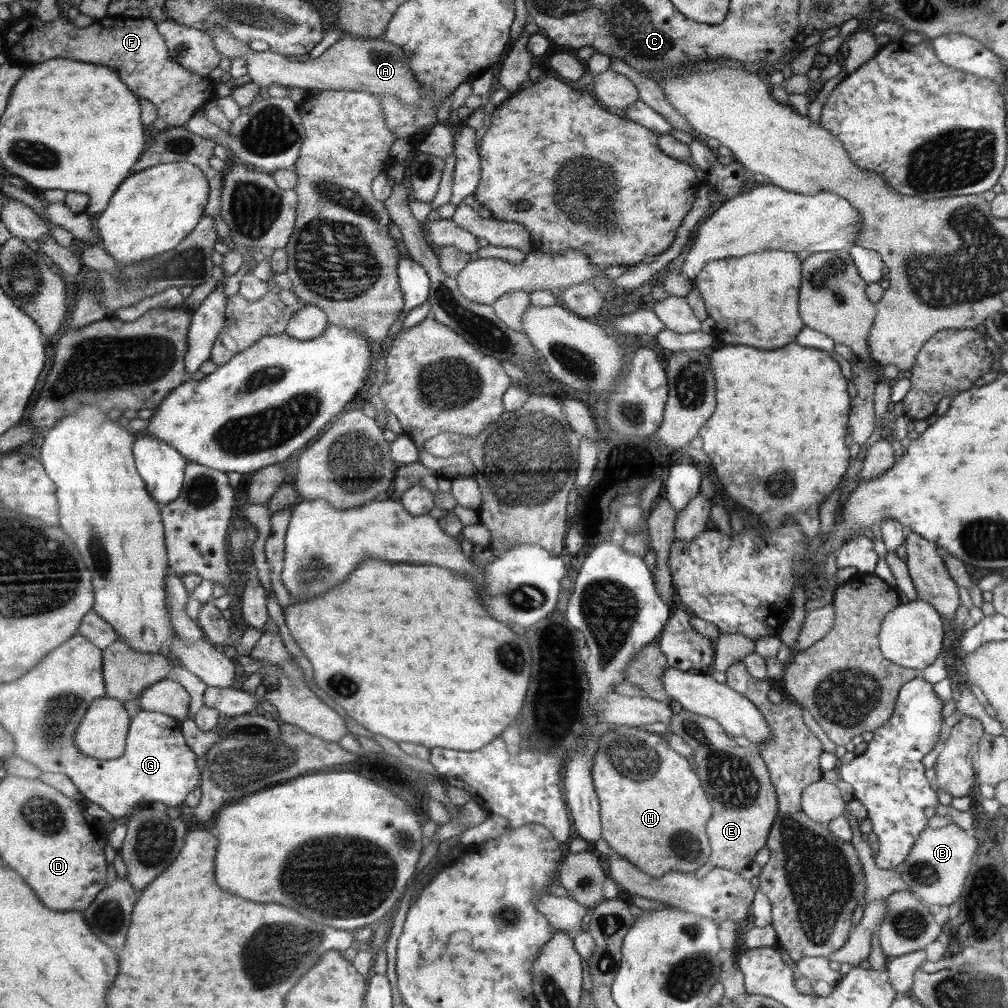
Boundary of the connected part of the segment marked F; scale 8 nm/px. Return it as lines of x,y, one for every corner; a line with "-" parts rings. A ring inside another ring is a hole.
27,14
20,18
12,18
7,26
1,31
5,43
6,57
8,60
21,63
32,64
34,62
46,62
52,58
70,58
76,61
82,61
102,66
107,66
114,70
119,77
128,84
128,88
139,98
149,100
155,107
158,116
167,122
170,127
182,127
190,117
206,102
216,98
216,84
210,81
208,77
195,74
187,70
185,66
174,61
168,55
168,47
164,42
164,37
160,36
152,18
130,18
124,14
119,16
106,15
84,28
77,27
62,19
52,20
52,22
42,22
38,16

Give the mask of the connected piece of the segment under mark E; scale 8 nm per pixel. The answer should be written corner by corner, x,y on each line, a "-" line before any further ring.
684,708
681,712
672,715
668,730
683,738
684,742
694,750
695,770
712,805
712,815
706,826
711,846
709,863
741,873
753,862
756,852
766,846
771,826
778,815
779,807
775,787
772,785
768,768
761,758
760,751
753,745
746,746
746,748
738,746
716,720

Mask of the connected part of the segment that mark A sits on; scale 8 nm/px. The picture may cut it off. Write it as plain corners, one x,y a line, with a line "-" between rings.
208,28
206,33
212,35
214,47
220,51
221,58
242,57
246,59
247,73
252,83
261,86
280,84
285,87
303,88
321,91
350,90
367,92
372,95
396,95
406,105
416,105
418,95
422,91
422,84
413,78
410,66
410,56
404,54
402,48
386,42
386,40
372,38
358,38
358,36
344,35
332,44
316,59
293,59
274,51
258,52
252,50
250,44
242,44
232,38
224,28

